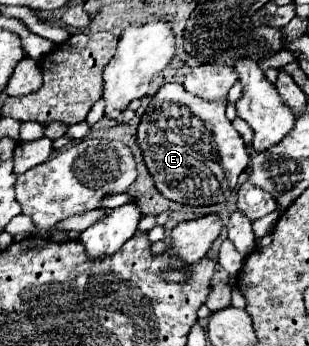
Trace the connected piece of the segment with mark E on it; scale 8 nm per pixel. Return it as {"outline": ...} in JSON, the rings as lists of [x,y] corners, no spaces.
{"outline":[[[240,81],[230,89],[228,97],[216,101],[196,97],[180,83],[168,83],[154,95],[138,127],[138,143],[156,189],[166,199],[194,207],[230,199],[240,173],[250,161],[244,139],[226,119],[226,107],[240,97]]]}

